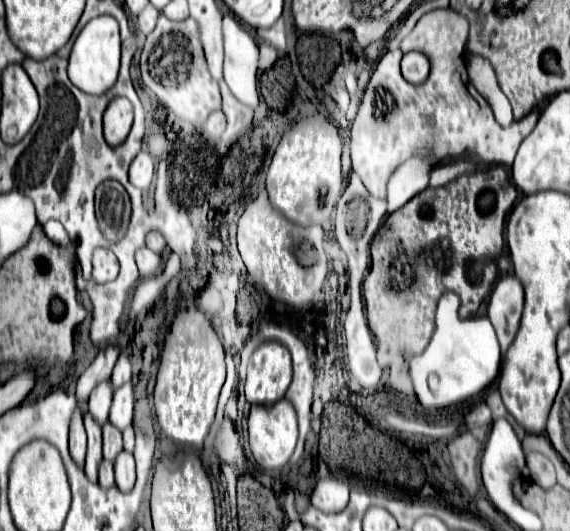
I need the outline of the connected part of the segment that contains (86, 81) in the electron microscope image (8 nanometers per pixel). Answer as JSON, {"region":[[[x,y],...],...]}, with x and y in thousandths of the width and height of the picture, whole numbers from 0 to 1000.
{"region":[[[174,30],[153,41],[153,49],[139,60],[125,109],[121,109],[121,151],[153,177],[184,177],[205,151],[209,136],[209,45],[198,30]]]}

